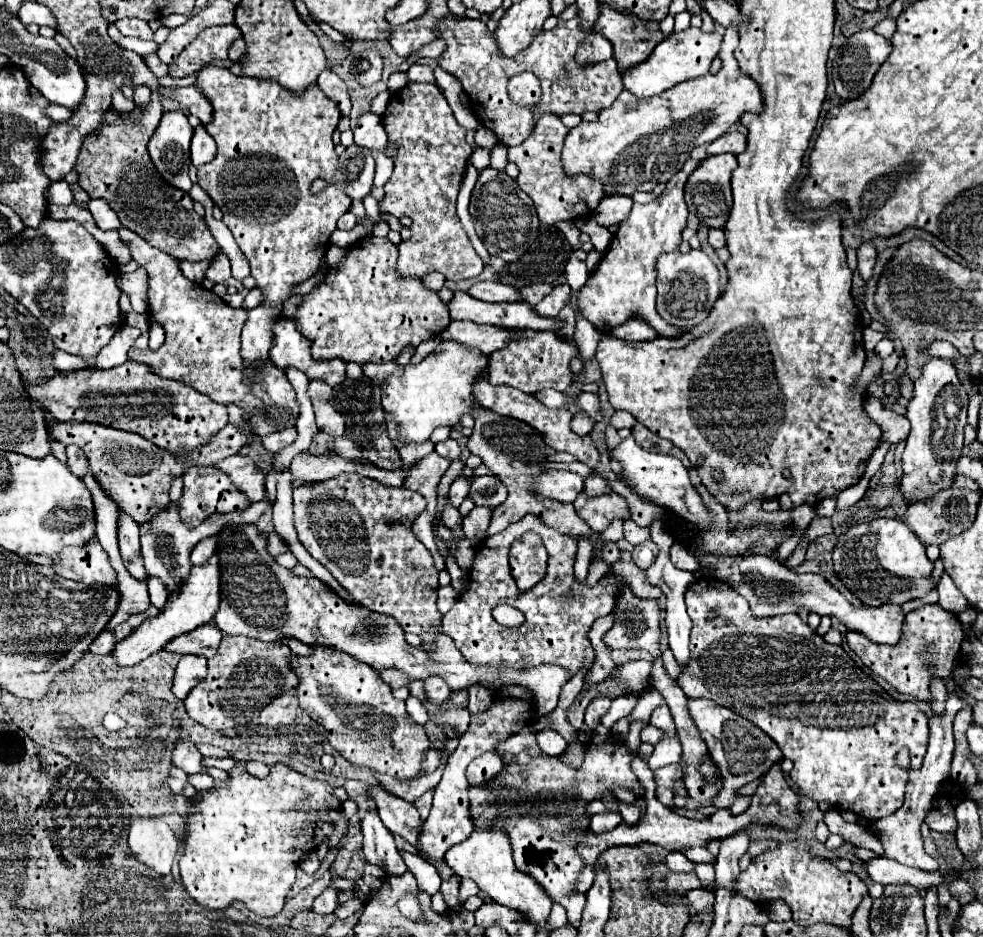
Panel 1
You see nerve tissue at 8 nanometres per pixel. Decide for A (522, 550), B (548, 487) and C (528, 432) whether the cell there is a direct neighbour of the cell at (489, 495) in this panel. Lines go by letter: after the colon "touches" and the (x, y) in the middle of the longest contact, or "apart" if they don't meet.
A: apart
B: apart
C: touches (504, 486)

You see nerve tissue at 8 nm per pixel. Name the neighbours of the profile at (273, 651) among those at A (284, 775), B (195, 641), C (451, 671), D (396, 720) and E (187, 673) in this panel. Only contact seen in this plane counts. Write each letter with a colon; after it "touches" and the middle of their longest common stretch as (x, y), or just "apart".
A: apart
B: touches (218, 647)
C: touches (252, 637)
D: touches (295, 673)
E: touches (200, 681)

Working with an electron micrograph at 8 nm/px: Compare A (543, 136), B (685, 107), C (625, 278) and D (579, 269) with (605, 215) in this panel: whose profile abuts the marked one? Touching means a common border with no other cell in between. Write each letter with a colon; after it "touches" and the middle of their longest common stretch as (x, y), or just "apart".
A: touches (598, 204)
B: touches (618, 194)
C: touches (628, 213)
D: apart

